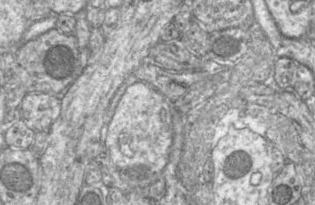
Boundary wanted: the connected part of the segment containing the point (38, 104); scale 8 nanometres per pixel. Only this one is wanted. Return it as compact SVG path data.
M66 90L59 96L27 93L20 104L21 119L35 132L49 132L52 123L60 113L61 100Z

